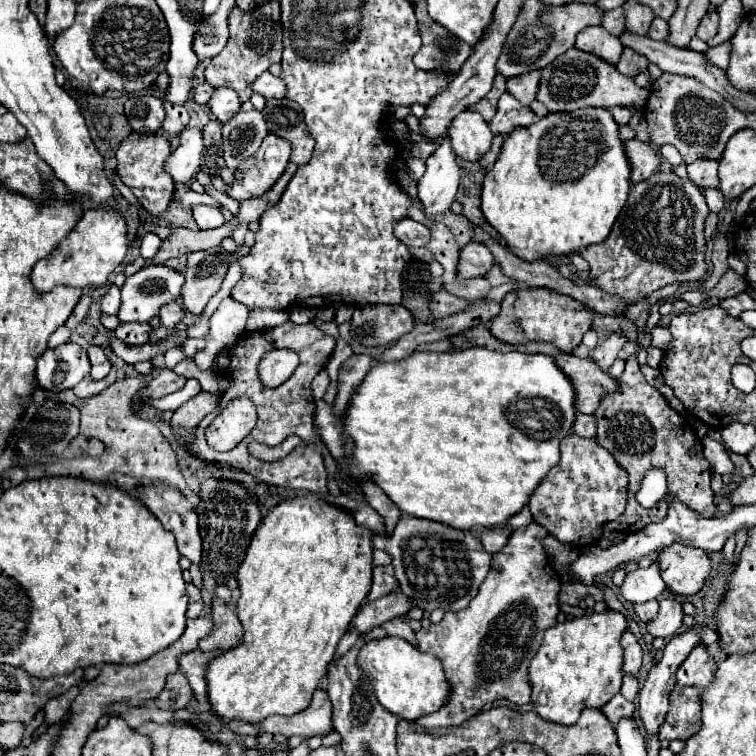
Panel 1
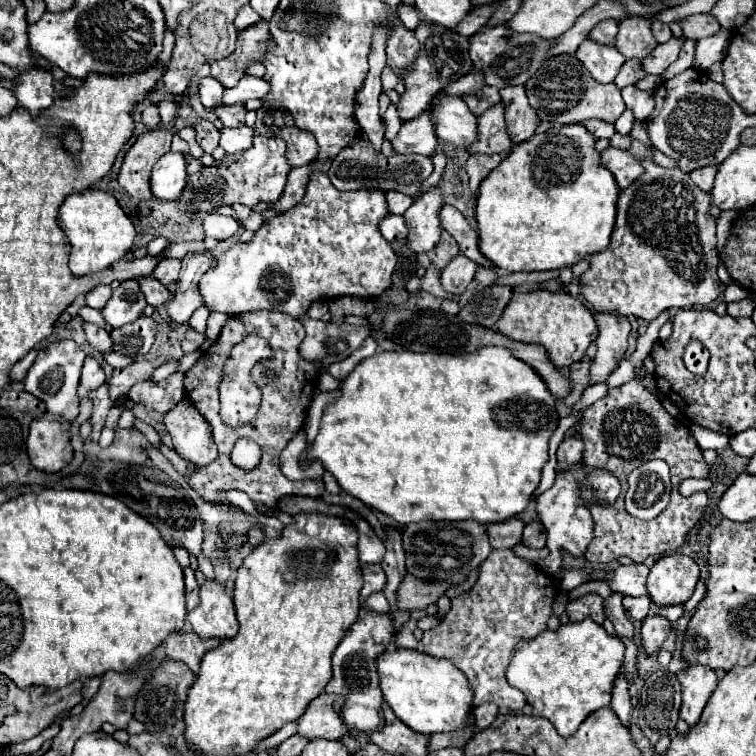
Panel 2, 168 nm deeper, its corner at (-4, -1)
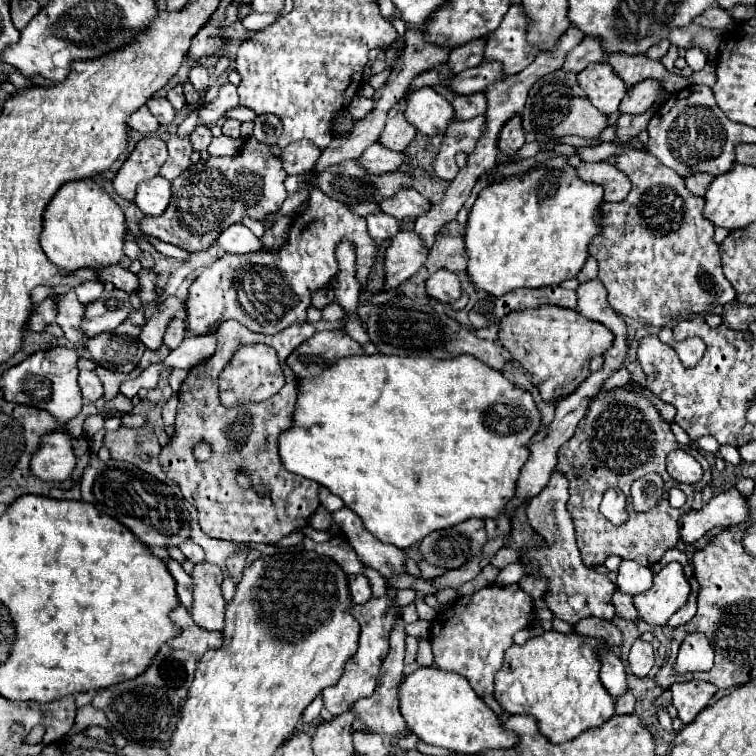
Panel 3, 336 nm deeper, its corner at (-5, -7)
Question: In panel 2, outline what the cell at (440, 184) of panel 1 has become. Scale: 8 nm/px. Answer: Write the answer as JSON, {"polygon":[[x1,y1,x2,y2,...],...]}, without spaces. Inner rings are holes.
{"polygon":[[434,187,424,193,412,207,402,215,408,231,408,249,412,253,428,253,440,239,442,227,438,223,438,211,442,207,442,191]]}

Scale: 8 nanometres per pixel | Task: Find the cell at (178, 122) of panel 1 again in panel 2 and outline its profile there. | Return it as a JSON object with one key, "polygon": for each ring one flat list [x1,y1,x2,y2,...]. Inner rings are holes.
{"polygon":[[160,101,160,103,158,103,158,109,160,109,162,123,164,123,164,125,168,125,170,121,174,121,176,111,178,111,178,105,176,105,174,101]]}

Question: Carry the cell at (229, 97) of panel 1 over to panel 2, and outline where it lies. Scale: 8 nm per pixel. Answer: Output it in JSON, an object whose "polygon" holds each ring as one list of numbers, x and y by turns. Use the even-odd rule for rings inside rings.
{"polygon":[[202,77,198,89,200,89,200,91,198,91,198,97,200,97,202,105,204,105,208,111,212,111,214,107,222,105,222,103,220,103,220,97,222,97,224,87,222,87,214,77]]}

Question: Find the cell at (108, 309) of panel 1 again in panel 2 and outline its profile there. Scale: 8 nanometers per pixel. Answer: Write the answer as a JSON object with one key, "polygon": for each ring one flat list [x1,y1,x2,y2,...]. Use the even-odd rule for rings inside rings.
{"polygon":[[98,285,90,293,86,293,86,305,92,309,102,309,104,303,110,299,112,289,108,285]]}

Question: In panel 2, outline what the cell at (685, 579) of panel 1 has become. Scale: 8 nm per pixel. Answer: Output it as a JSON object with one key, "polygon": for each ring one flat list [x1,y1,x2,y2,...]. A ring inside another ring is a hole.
{"polygon":[[666,555,650,569,646,589,656,605,686,603,700,579,700,569,688,555]]}

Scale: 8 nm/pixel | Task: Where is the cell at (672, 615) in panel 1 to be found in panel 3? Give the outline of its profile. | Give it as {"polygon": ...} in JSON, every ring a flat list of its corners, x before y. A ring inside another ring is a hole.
{"polygon":[[637,639,629,651,629,667,635,675,645,677,649,675,649,671,655,665,655,653,653,653,653,645,647,641]]}

